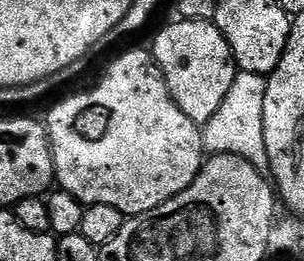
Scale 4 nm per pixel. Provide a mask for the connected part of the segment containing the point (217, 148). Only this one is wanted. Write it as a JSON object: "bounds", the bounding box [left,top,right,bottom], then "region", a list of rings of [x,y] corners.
{"bounds":[202,71,270,172],"region":[[[239,71],[225,93],[225,101],[209,121],[202,124],[203,149],[208,156],[232,155],[249,161],[258,171],[270,172],[269,149],[265,149],[265,89],[267,76]]]}

